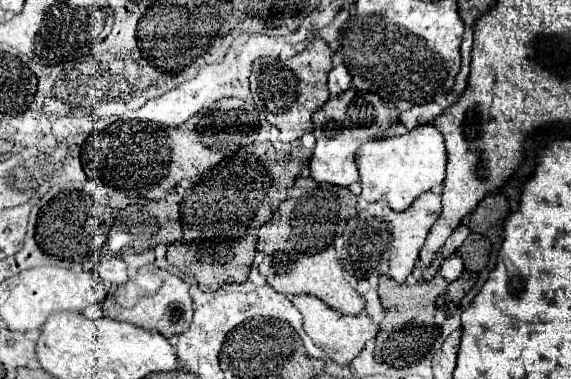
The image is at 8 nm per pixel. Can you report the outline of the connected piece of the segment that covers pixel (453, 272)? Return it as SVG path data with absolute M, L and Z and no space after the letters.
M459 256L447 258L447 260L443 262L441 270L439 270L439 274L441 274L445 280L449 280L449 282L457 280L457 278L461 276L461 272L463 272L463 260L461 260Z

